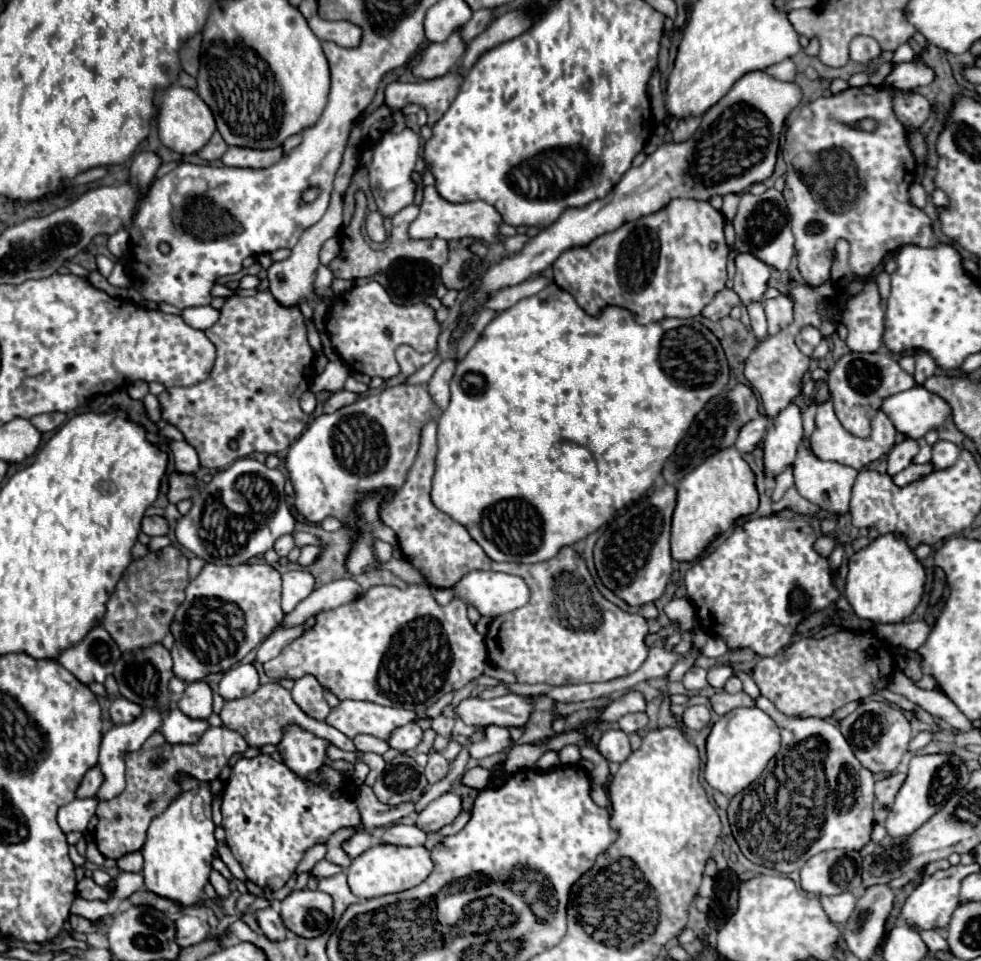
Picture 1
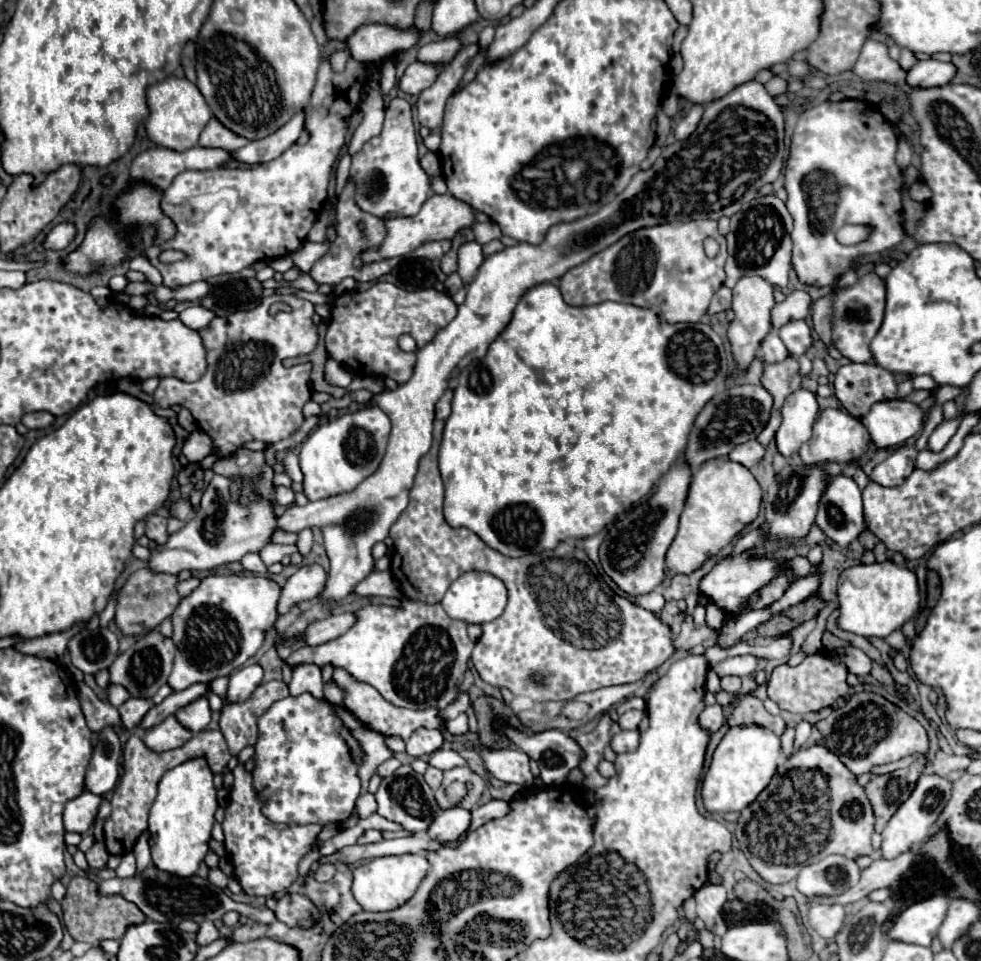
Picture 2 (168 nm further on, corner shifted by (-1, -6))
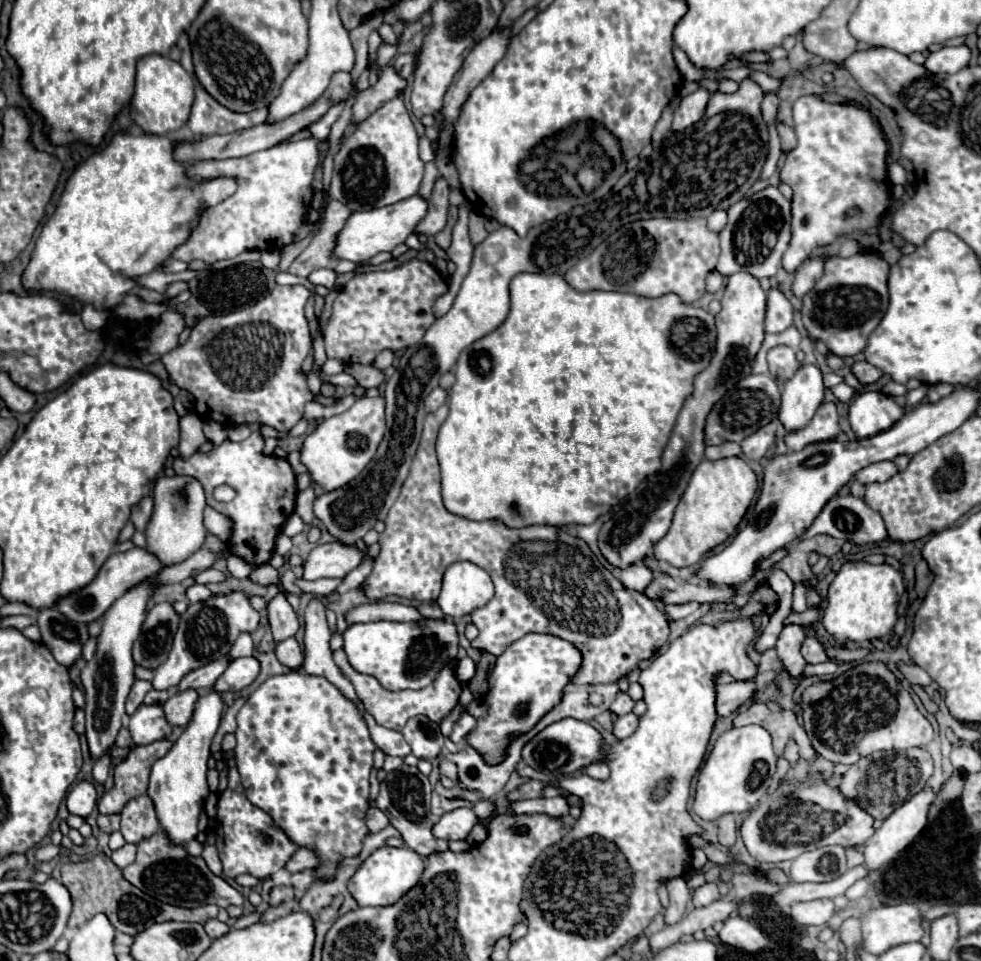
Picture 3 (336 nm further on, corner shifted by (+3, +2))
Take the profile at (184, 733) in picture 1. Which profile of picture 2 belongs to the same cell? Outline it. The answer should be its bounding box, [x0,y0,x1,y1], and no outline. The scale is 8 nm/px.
[141,715,191,751]

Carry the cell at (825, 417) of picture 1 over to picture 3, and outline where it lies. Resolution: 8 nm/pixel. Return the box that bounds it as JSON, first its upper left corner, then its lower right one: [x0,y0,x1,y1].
[785,403,841,451]

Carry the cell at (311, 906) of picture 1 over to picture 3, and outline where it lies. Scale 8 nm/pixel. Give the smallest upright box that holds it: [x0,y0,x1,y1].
[269,887,295,905]

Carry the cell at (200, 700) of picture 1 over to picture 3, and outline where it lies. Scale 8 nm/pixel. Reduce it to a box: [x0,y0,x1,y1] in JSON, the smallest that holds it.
[163,689,199,727]

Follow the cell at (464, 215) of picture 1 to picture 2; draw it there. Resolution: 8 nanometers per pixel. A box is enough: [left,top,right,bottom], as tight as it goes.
[359,193,475,263]

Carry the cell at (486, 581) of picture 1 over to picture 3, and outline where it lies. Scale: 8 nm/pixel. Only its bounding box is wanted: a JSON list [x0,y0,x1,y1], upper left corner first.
[437,561,495,617]

